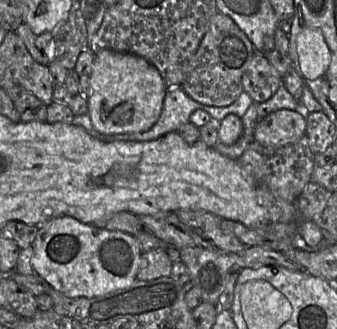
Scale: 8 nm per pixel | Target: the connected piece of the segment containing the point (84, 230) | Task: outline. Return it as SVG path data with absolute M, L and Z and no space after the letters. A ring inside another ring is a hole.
M67 215L40 225L32 247L34 272L52 288L72 298L94 298L124 289L137 279L141 267L142 251L134 235L83 223Z

